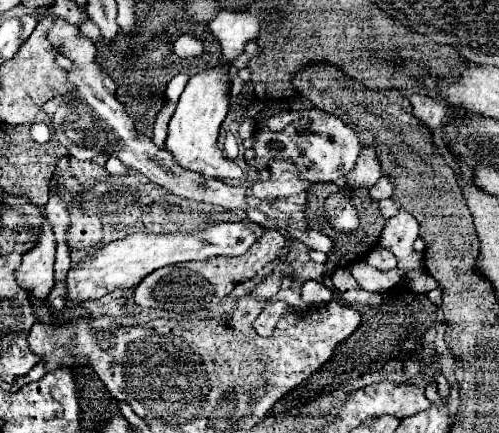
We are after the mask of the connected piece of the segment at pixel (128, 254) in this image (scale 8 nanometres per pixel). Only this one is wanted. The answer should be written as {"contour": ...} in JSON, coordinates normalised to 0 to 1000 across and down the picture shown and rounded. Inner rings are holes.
{"contour":[[[443,513],[395,536],[255,540],[234,559],[222,559],[206,573],[174,582],[154,610],[142,610],[130,647],[130,661],[134,661],[130,688],[142,697],[194,693],[206,679],[218,679],[234,665],[267,665],[295,633],[339,610],[359,610],[375,600],[415,600],[423,591],[479,591],[479,587],[491,587],[495,573],[515,550],[523,550],[527,536],[531,536],[527,522],[503,517],[503,513]]]}

